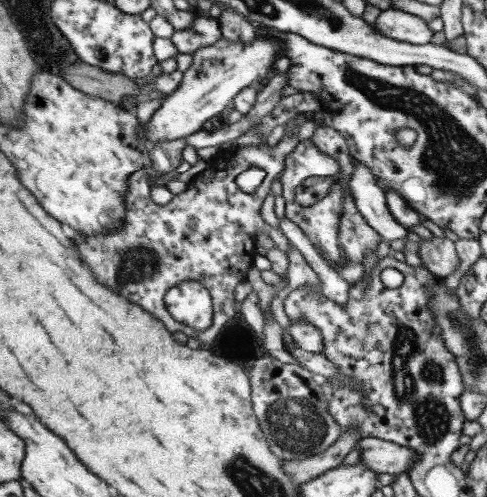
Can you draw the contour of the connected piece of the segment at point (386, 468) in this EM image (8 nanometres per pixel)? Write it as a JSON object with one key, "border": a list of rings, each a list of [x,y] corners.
{"border":[[[363,437],[355,442],[359,448],[359,461],[373,472],[399,474],[409,472],[415,462],[413,450],[375,437]]]}

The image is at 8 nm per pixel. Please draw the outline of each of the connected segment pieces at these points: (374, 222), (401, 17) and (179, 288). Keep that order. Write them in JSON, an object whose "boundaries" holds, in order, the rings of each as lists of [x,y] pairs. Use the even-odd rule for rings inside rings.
{"boundaries":[[[[353,159],[353,174],[348,186],[360,216],[381,239],[392,241],[406,237],[407,228],[395,222],[389,213],[384,190],[379,188],[375,178],[361,161]]],[[[389,7],[377,15],[374,29],[397,42],[424,45],[429,43],[432,32],[421,17]]],[[[187,280],[177,284],[165,296],[169,312],[181,323],[205,331],[214,321],[214,300],[201,282]]]]}

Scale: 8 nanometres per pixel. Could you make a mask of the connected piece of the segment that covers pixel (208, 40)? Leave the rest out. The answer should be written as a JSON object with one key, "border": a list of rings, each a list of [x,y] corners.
{"border":[[[200,22],[189,30],[179,30],[170,38],[181,54],[192,55],[199,48],[217,43],[223,37],[223,30],[217,30],[217,22]]]}

